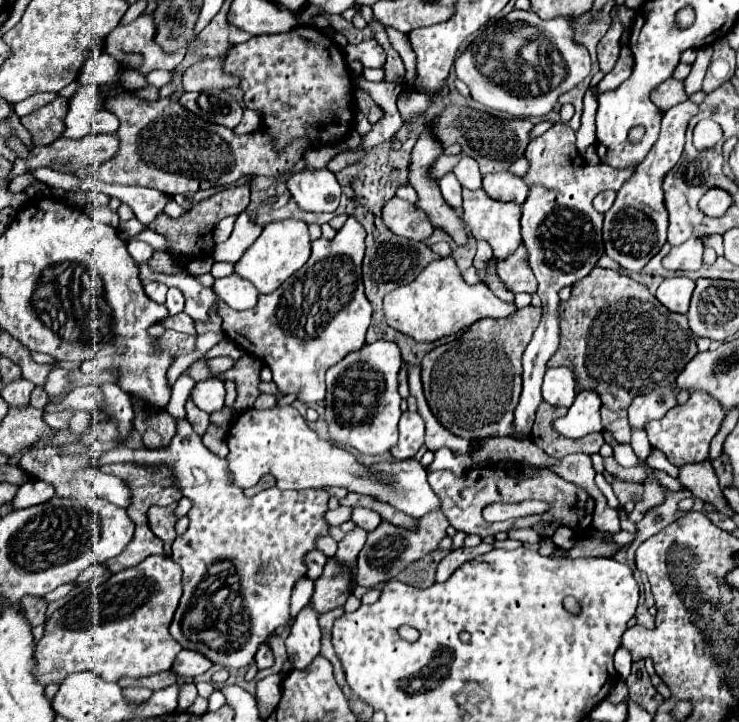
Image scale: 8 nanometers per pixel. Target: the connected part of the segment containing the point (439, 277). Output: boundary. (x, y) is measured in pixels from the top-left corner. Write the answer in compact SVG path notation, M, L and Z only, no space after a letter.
M452 257L432 261L420 271L420 275L414 281L390 291L384 297L384 315L388 325L424 343L458 333L464 327L468 329L472 323L484 317L500 319L512 315L514 311L514 303L498 299L488 285L468 285L462 279L462 273Z

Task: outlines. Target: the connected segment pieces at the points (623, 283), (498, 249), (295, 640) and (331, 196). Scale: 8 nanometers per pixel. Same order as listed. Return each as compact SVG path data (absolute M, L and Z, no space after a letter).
M596 267L588 277L572 285L570 299L562 303L560 337L560 351L552 355L548 367L570 367L572 373L576 373L578 391L596 391L602 399L602 405L610 411L628 409L636 395L644 395L656 387L672 385L686 363L698 353L686 315L668 311L642 283L602 267Z
M464 189L464 223L470 227L470 231L476 239L486 239L492 245L494 257L498 257L498 259L512 255L520 247L520 243L522 243L520 215L522 215L520 205L516 205L516 203L494 201L486 195L484 189L476 189L476 191Z
M308 603L294 619L292 631L286 639L288 657L294 663L292 669L304 669L312 663L312 659L320 653L320 625L318 613Z
M328 169L300 171L288 179L288 191L302 211L332 213L338 207L342 189L336 175Z

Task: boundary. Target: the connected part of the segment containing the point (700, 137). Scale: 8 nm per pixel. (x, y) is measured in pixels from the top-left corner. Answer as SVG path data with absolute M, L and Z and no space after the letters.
M702 119L694 127L694 147L696 149L712 149L722 139L722 129L716 121Z

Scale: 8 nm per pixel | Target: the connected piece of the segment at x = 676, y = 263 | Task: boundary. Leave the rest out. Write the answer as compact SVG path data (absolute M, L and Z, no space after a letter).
M688 239L680 247L672 247L672 251L662 259L662 265L666 269L686 269L686 271L698 271L702 267L702 241L700 239Z

